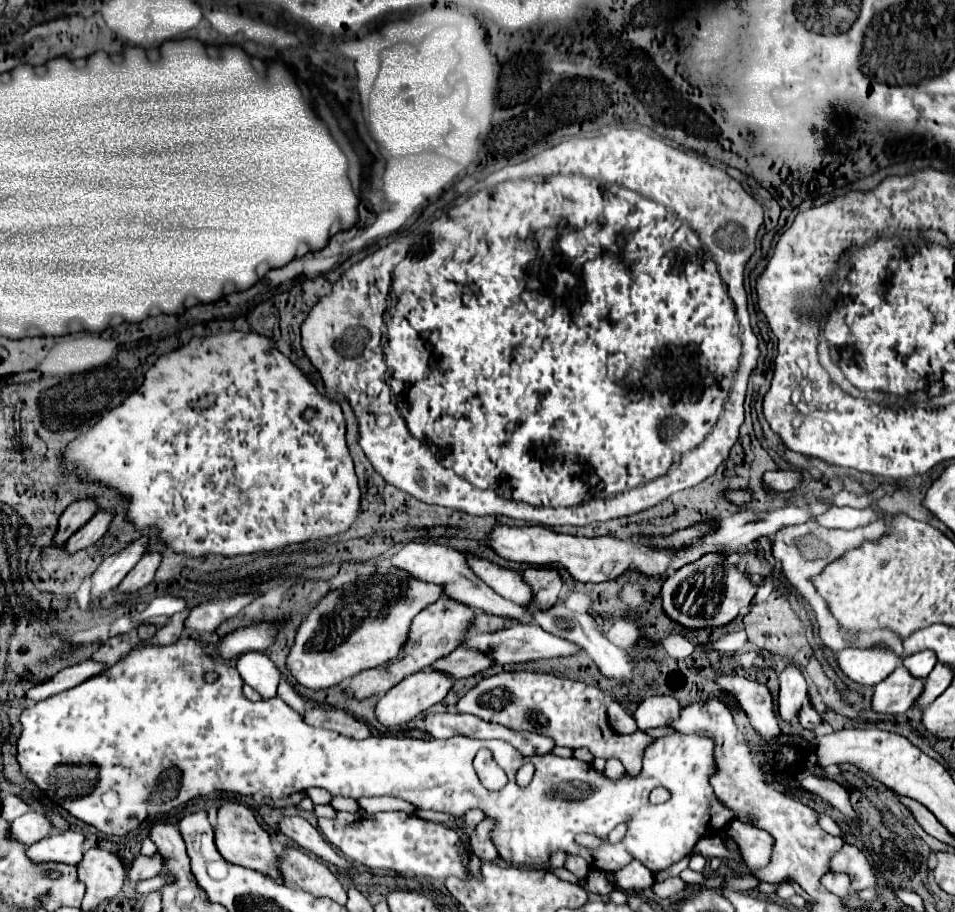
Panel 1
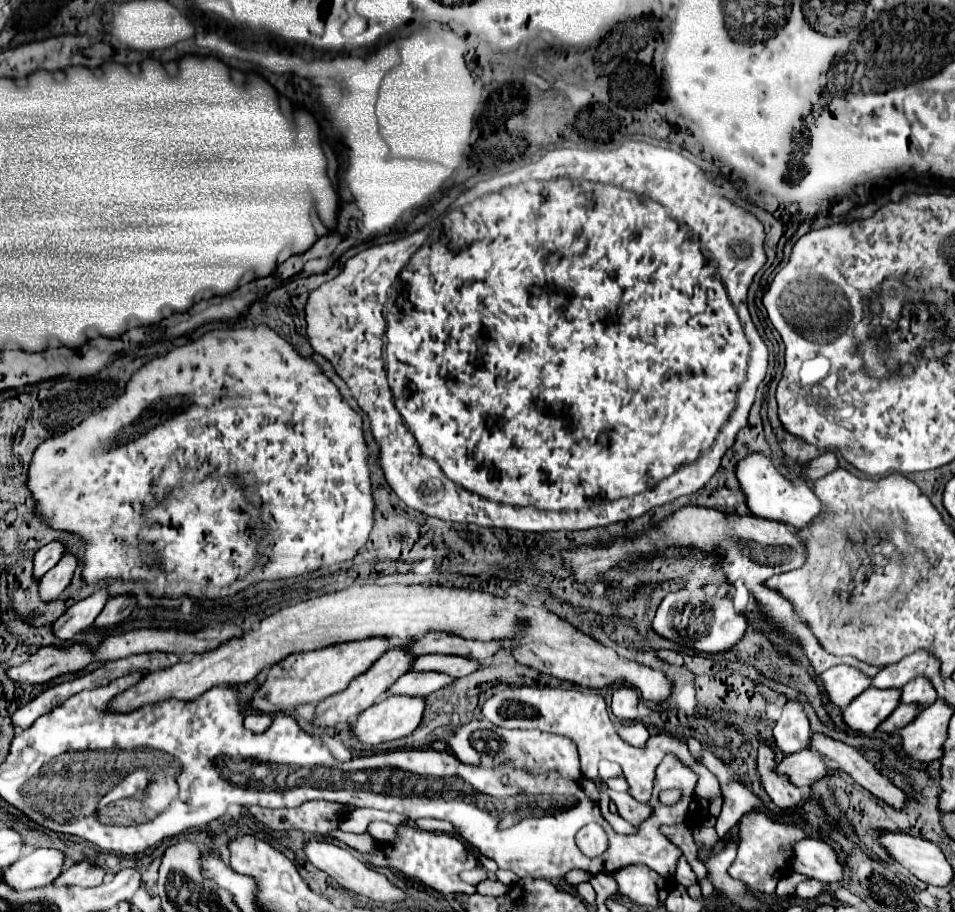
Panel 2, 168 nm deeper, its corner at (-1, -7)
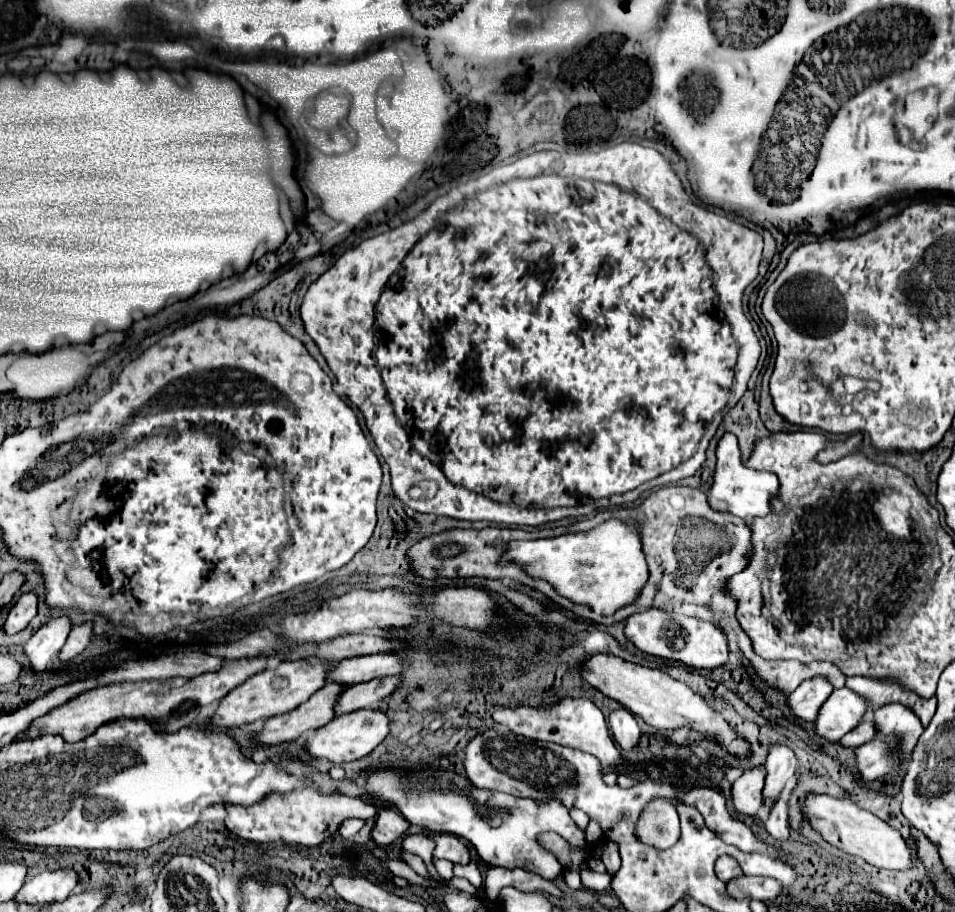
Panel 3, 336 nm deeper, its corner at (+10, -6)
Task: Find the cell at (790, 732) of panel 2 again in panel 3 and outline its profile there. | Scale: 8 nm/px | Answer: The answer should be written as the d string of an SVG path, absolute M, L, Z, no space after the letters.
M771 744L769 746L769 754L767 754L767 762L765 762L765 770L767 770L767 778L765 778L765 810L769 810L773 806L773 802L781 796L787 778L791 778L795 774L797 768L797 758L795 752L787 746L787 744Z

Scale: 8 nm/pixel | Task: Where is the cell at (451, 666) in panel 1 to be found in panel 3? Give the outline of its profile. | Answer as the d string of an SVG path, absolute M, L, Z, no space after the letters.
M385 676L385 678L353 684L341 694L335 712L343 714L359 708L377 708L377 702L397 692L401 684L403 684L403 676Z

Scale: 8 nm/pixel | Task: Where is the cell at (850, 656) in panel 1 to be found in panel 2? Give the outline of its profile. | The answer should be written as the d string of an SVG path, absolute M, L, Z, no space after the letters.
M848 665L830 667L820 675L820 679L824 683L828 701L836 707L846 707L856 695L860 695L872 683L870 677Z

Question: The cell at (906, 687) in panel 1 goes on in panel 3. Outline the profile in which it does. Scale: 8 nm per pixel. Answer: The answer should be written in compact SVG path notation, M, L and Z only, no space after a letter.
M839 688L821 706L815 732L827 740L839 740L851 732L863 716L871 710L871 704L849 688Z

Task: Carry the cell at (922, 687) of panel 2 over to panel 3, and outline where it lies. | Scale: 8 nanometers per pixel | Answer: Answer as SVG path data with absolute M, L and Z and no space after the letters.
M895 702L895 704L887 704L887 706L877 708L873 712L873 722L875 722L879 734L883 734L883 736L897 734L899 752L901 752L901 766L905 766L911 760L911 750L923 732L919 716L911 708Z

